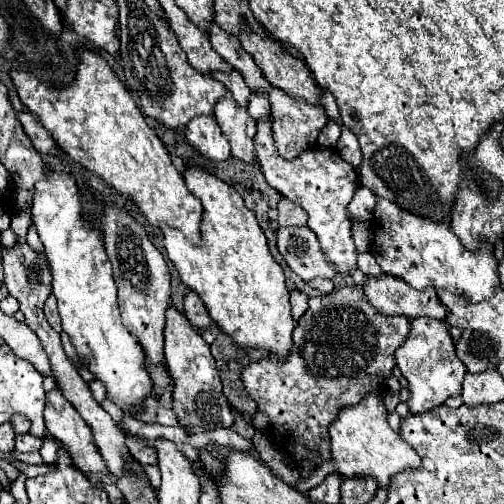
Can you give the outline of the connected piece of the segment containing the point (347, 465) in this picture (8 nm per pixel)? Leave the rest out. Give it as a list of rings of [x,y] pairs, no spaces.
[[[370,394],[362,402],[354,406],[346,406],[340,410],[340,416],[334,424],[330,424],[330,438],[332,438],[332,460],[316,468],[306,480],[298,480],[300,484],[294,486],[298,492],[308,492],[310,488],[318,486],[328,474],[340,472],[348,478],[374,478],[380,488],[388,490],[392,484],[392,474],[404,472],[408,468],[418,468],[422,464],[422,458],[402,440],[400,434],[396,434],[388,426],[388,412],[382,404],[382,394]]]

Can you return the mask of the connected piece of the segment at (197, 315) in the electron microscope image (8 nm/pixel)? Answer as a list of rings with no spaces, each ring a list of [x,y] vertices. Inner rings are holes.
[[[192,290],[184,298],[184,310],[182,312],[190,320],[190,324],[196,326],[196,328],[208,328],[208,324],[212,322],[212,318],[206,312],[206,306],[202,304],[200,296],[196,292],[192,292]]]

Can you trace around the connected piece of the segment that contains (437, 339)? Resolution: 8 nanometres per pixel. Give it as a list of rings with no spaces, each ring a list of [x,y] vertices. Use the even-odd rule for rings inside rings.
[[[414,318],[406,342],[396,352],[396,362],[410,384],[408,408],[412,414],[422,414],[430,408],[442,406],[448,396],[460,394],[462,390],[464,364],[458,360],[448,332],[448,324],[442,320]]]

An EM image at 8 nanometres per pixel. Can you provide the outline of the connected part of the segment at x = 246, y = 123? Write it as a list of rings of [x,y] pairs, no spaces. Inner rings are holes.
[[[230,92],[218,100],[214,112],[222,134],[232,146],[232,156],[246,164],[256,164],[254,156],[254,136],[256,136],[256,122],[250,118],[248,112],[242,112],[234,100],[230,100]]]

